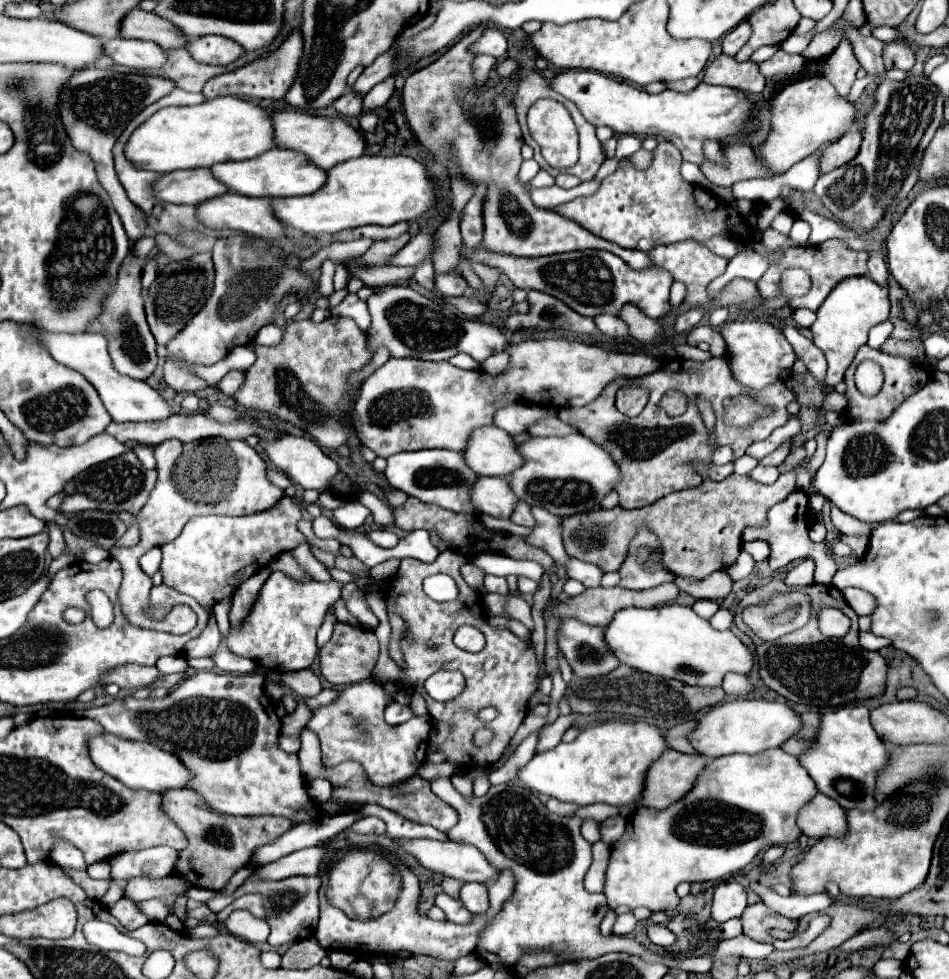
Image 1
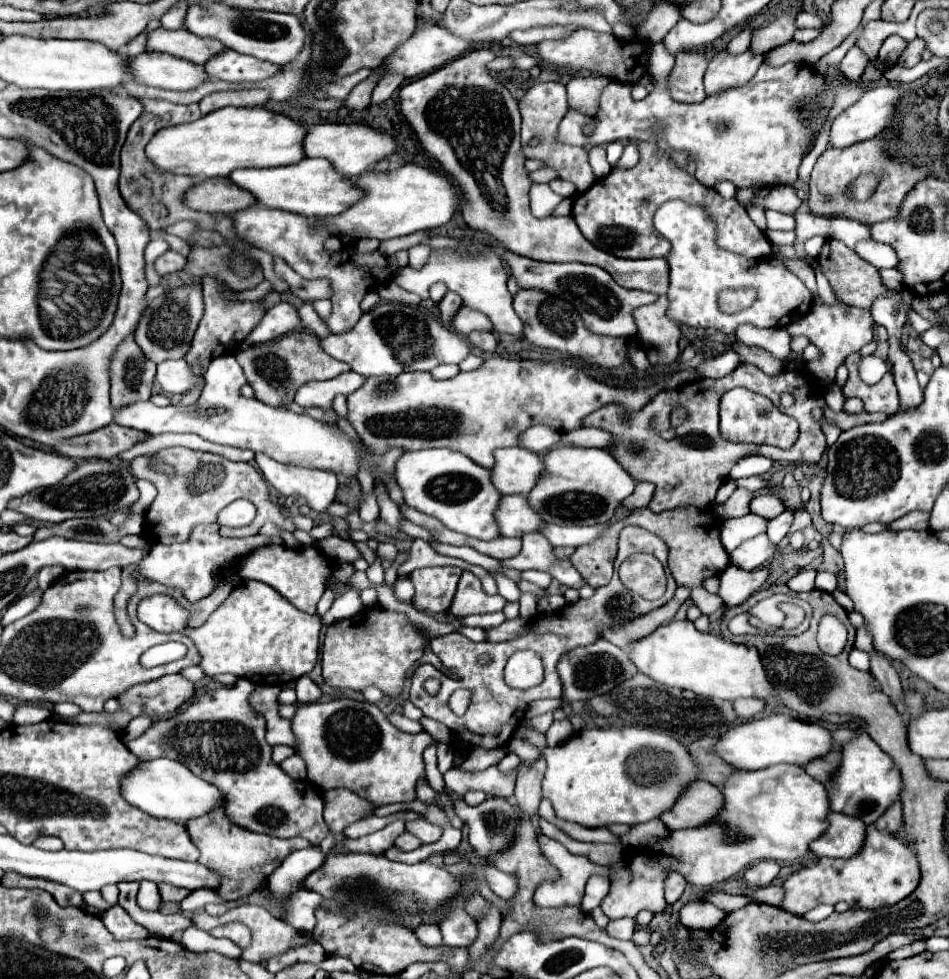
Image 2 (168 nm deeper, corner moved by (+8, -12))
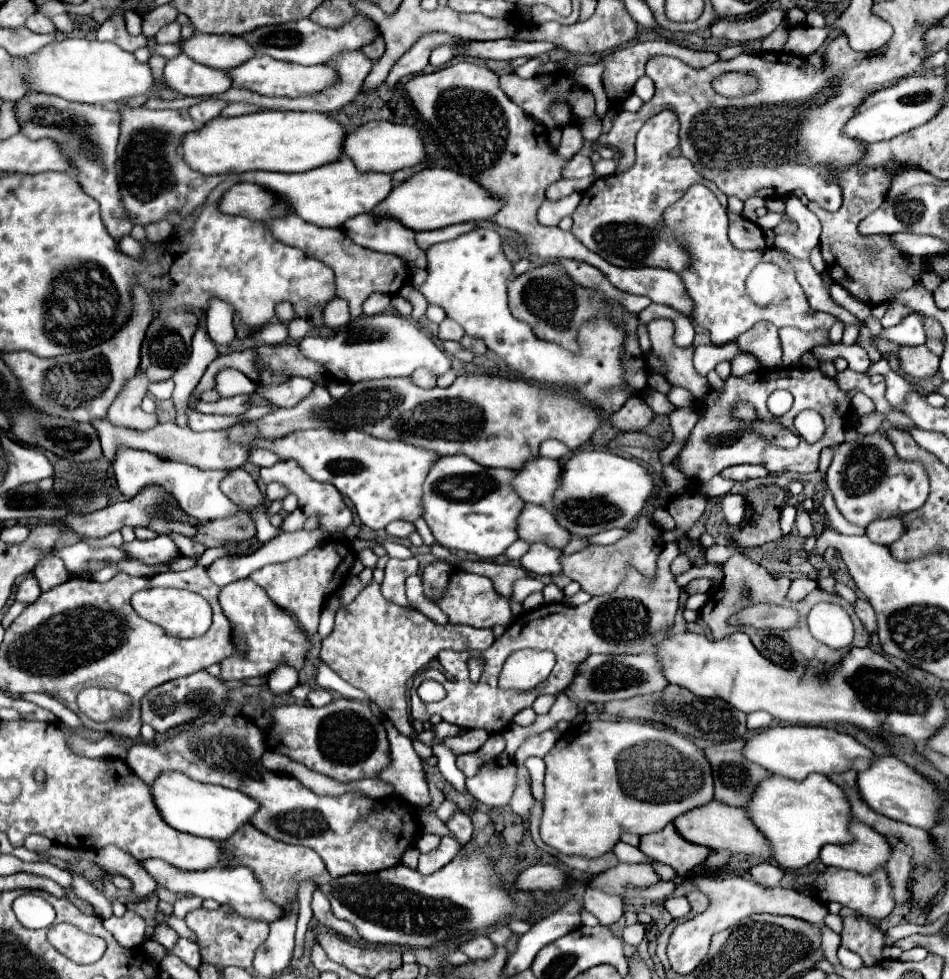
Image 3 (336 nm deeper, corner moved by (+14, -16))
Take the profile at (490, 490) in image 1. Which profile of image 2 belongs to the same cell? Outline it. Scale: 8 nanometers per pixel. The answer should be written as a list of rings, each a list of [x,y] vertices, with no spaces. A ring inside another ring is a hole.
[[[502,496],[494,518],[502,536],[522,536],[526,532],[538,532],[544,526],[524,496]]]

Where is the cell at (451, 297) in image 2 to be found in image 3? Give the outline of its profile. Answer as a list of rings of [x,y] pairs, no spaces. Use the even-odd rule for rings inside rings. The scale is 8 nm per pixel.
[[[444,318],[444,322],[440,324],[440,330],[438,330],[438,338],[440,340],[460,340],[462,336],[464,336],[464,330],[460,328],[460,324],[456,324],[450,318]]]

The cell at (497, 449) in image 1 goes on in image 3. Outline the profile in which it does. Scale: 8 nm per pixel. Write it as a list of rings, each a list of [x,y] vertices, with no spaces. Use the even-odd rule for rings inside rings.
[[[538,456],[528,460],[526,466],[518,470],[512,486],[524,502],[546,506],[552,504],[552,496],[556,488],[560,488],[560,476],[562,462]]]

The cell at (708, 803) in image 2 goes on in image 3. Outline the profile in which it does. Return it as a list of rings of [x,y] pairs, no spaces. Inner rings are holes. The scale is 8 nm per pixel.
[[[712,800],[704,806],[698,806],[686,814],[678,816],[674,820],[674,826],[686,840],[708,846],[712,850],[740,852],[740,854],[766,858],[766,860],[772,858],[772,844],[768,844],[768,840],[764,840],[764,834],[752,824],[752,820],[748,818],[748,814],[742,808],[732,808],[728,804],[720,804],[720,802]]]

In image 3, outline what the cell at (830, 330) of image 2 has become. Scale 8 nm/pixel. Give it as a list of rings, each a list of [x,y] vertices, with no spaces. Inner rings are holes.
[[[780,328],[780,340],[784,348],[784,366],[794,368],[800,366],[800,358],[804,352],[810,352],[814,346],[830,344],[828,330],[800,332],[798,328]]]

